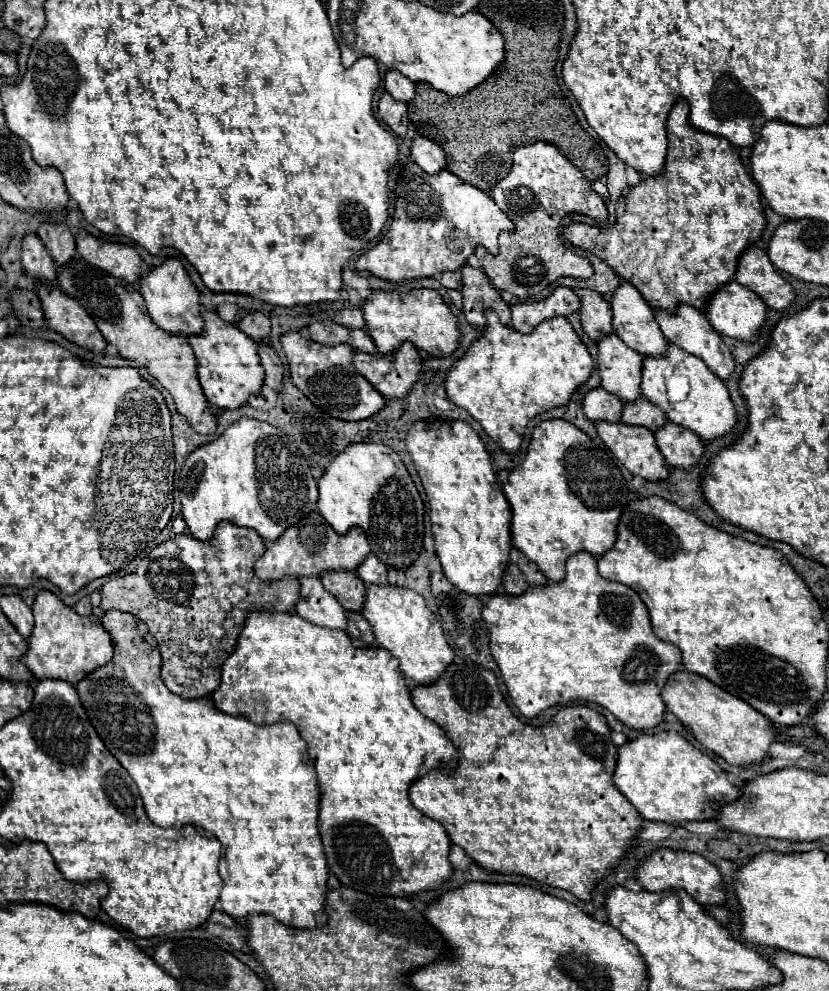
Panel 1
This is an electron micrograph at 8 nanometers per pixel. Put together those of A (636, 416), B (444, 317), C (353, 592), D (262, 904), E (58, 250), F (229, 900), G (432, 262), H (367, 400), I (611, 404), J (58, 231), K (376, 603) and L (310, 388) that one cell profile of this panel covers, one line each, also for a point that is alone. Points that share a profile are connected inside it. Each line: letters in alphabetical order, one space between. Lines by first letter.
A
B
C
D F
E J
G
H L
I
K

